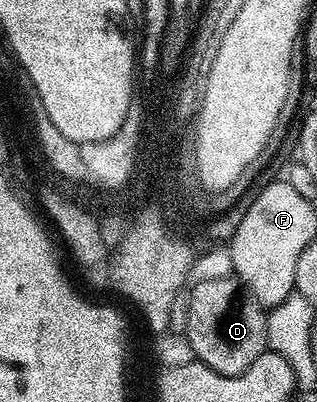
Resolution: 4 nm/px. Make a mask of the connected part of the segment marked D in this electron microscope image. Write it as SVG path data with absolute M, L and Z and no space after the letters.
M236 276L208 277L191 288L184 332L196 360L228 377L237 377L267 351L267 313Z

